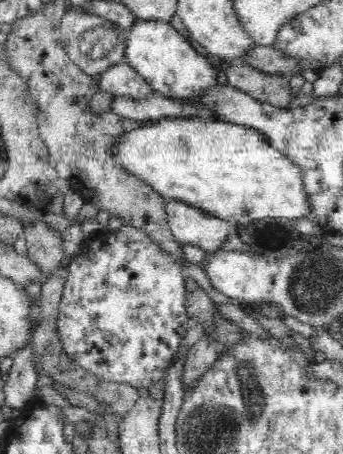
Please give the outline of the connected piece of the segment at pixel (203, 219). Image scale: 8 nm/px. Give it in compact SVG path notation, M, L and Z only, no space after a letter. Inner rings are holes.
M168 199L168 226L181 245L203 248L209 254L217 252L229 236L229 221L177 199Z

